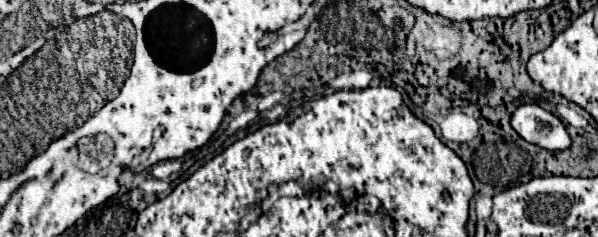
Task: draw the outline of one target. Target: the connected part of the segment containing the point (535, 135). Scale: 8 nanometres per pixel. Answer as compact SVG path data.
M523 104L511 114L513 130L527 142L547 150L565 150L571 146L571 138L551 112L537 104Z

